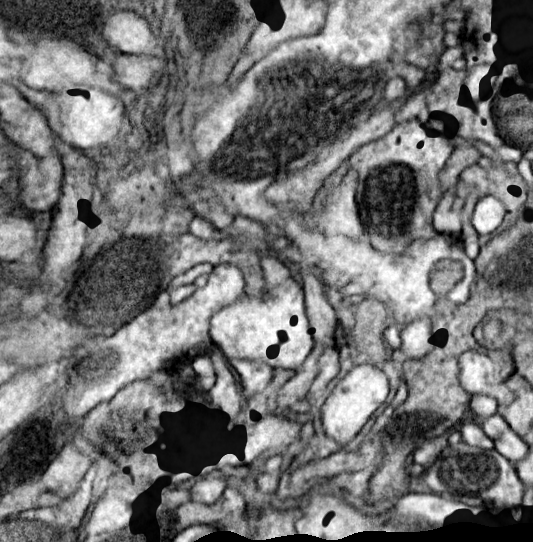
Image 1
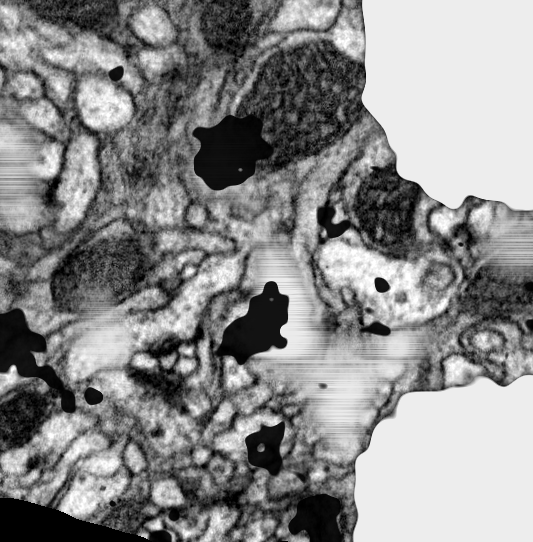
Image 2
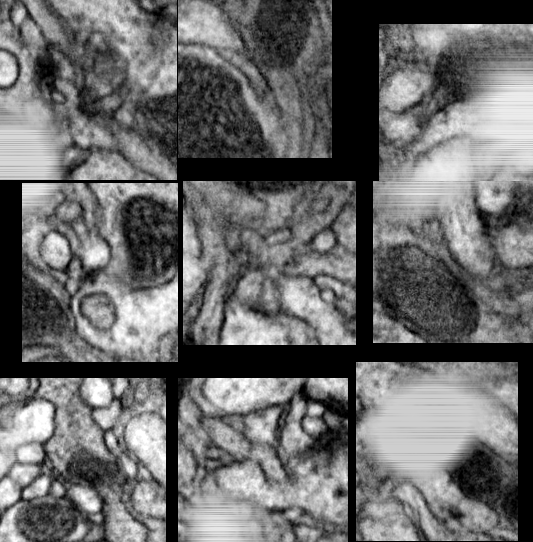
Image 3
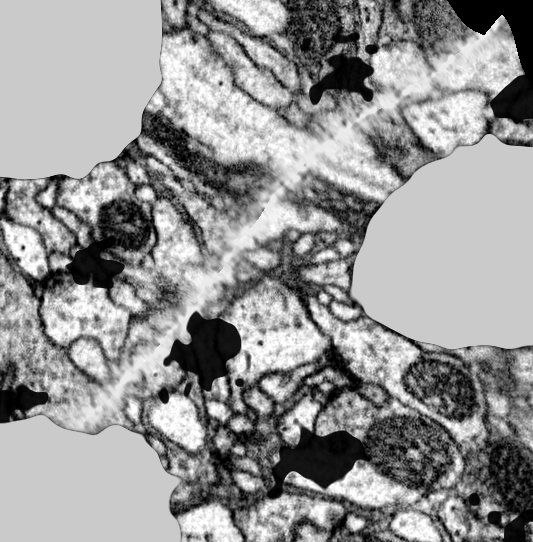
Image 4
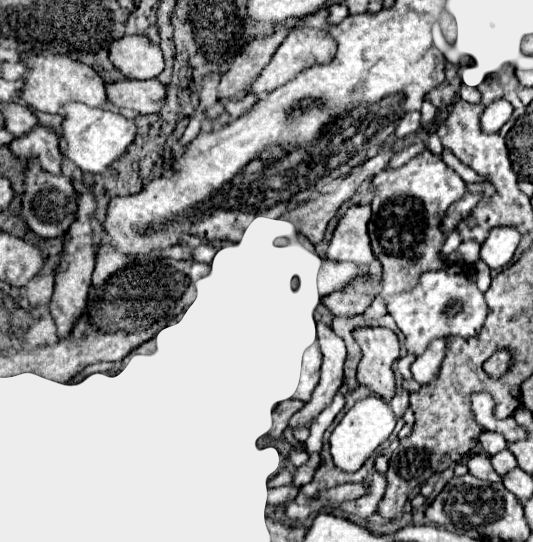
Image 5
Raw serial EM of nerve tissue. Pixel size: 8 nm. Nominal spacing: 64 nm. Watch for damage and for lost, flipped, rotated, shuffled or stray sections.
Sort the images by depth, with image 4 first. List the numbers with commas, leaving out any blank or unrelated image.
4, 5, 1, 3, 2

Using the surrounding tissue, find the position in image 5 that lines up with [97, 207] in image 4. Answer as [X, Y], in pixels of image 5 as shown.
[428, 200]

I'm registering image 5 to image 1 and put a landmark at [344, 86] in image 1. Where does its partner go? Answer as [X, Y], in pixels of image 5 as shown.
[358, 117]

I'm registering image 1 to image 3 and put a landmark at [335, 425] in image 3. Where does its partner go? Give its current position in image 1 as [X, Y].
[181, 381]

